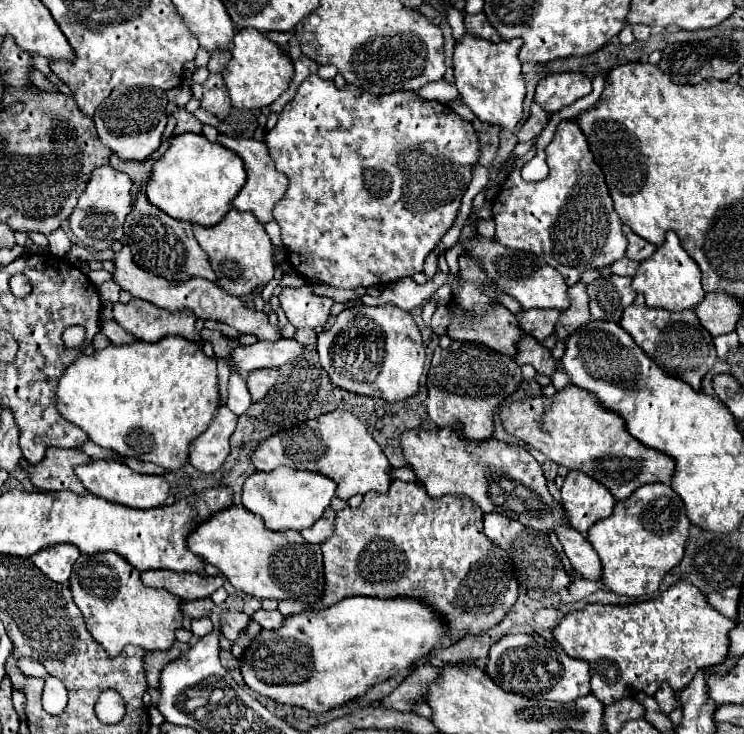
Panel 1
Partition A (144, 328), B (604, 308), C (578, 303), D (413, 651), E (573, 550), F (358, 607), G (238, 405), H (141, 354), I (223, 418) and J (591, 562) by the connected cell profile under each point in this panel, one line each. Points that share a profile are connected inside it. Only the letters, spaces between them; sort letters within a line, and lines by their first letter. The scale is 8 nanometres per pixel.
A
B
C
D F
E J
G
H
I

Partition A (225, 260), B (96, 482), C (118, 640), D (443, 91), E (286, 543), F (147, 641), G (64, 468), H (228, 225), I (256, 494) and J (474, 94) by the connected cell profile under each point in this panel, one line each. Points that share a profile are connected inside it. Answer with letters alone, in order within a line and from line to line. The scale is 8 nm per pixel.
A H
B
C F
D
E
G
I
J

